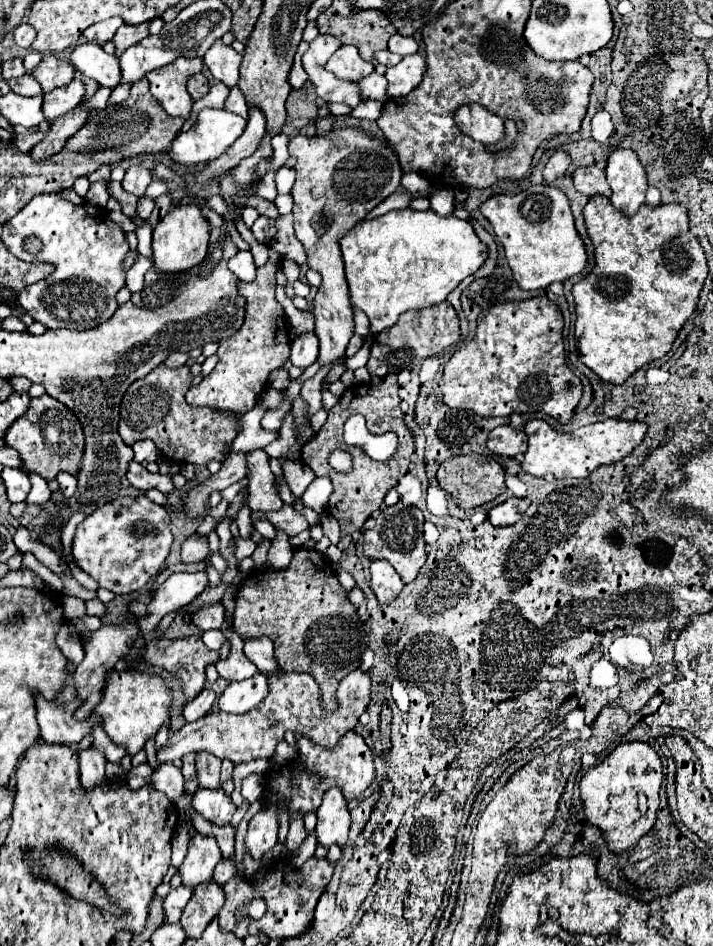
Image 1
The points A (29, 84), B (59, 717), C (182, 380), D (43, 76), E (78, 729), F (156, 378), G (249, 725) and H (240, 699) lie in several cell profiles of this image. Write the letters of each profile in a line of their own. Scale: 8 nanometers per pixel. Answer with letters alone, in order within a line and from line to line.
A
B E
C F
D
G
H

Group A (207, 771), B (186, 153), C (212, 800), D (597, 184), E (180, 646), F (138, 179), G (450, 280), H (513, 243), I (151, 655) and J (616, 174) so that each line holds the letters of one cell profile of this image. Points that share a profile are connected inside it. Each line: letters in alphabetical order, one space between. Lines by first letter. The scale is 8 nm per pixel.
A
B
C
D
E I
F
G
H
J

